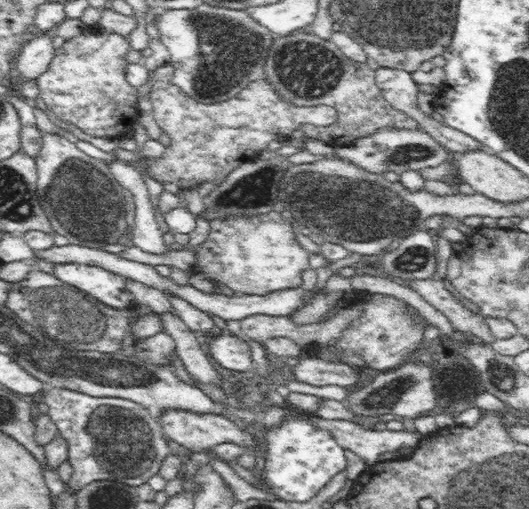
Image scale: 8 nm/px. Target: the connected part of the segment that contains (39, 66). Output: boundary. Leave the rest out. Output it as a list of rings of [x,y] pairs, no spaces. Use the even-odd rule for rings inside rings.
[[[44,31],[23,44],[16,61],[16,69],[20,71],[20,75],[36,79],[48,69],[52,58],[56,56],[57,49],[54,48],[53,39],[52,33]]]

